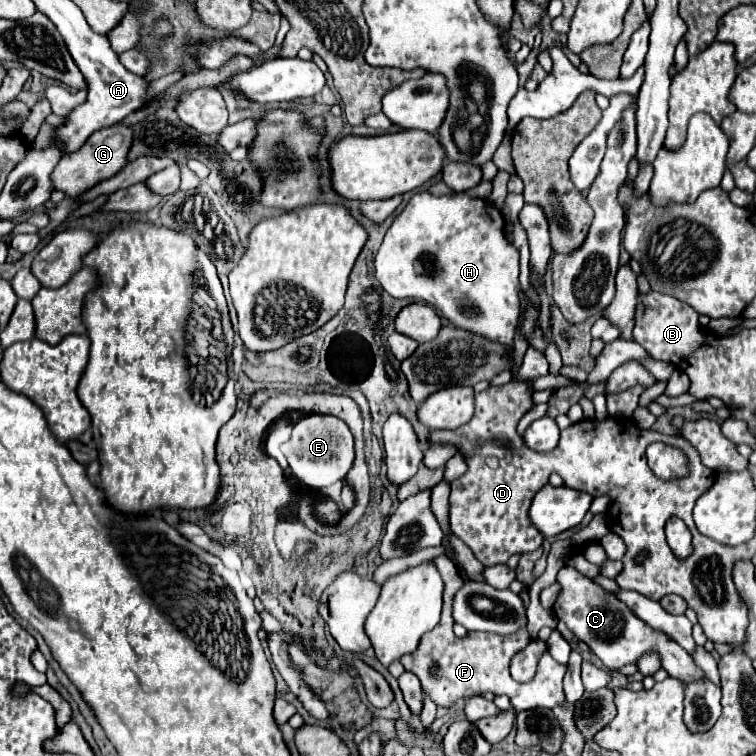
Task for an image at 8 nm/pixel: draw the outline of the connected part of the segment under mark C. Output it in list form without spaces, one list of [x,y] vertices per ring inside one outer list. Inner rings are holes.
[[[562,566],[558,572],[558,584],[560,594],[552,606],[554,616],[562,620],[578,640],[586,642],[608,668],[618,670],[626,664],[636,664],[638,656],[644,656],[646,652],[658,652],[658,656],[662,656],[662,668],[672,678],[698,680],[704,676],[684,648],[680,648],[664,632],[656,632],[644,620],[638,620],[638,616],[634,616],[626,604],[622,604],[612,592],[602,590],[600,584],[594,584],[592,578],[582,576],[572,566]]]

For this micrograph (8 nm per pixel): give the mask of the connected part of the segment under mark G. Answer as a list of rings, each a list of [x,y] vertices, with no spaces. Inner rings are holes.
[[[120,124],[102,128],[98,132],[94,132],[78,152],[72,154],[62,154],[60,162],[56,164],[54,172],[52,172],[52,188],[64,192],[70,198],[78,198],[82,196],[82,192],[94,188],[96,184],[100,184],[102,180],[108,180],[110,176],[114,176],[124,164],[126,164],[126,154],[132,146],[132,130]]]

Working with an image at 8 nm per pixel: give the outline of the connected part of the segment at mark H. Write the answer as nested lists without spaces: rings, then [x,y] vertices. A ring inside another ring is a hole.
[[[418,192],[412,196],[406,208],[394,218],[376,254],[376,278],[390,296],[424,300],[456,328],[474,332],[490,342],[500,344],[506,354],[512,352],[516,324],[520,318],[518,276],[518,250],[506,240],[502,212],[492,208],[488,200],[470,198],[464,192],[454,196],[432,196],[430,192]]]

